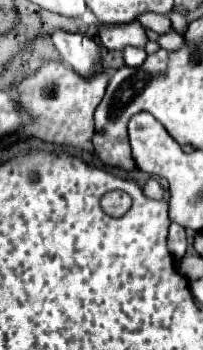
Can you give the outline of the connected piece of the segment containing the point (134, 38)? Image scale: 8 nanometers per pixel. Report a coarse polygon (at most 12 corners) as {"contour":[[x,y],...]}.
{"contour":[[139,23],[99,25],[103,47],[145,49],[149,41]]}

